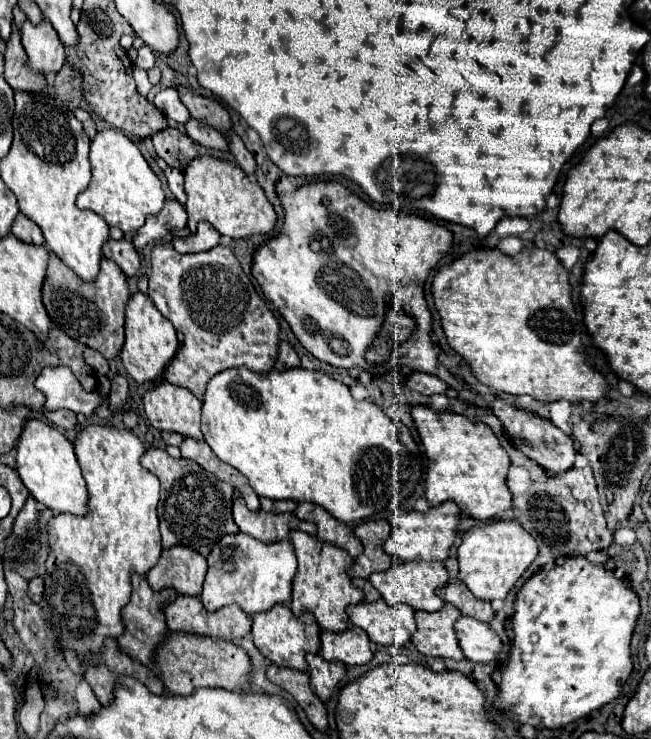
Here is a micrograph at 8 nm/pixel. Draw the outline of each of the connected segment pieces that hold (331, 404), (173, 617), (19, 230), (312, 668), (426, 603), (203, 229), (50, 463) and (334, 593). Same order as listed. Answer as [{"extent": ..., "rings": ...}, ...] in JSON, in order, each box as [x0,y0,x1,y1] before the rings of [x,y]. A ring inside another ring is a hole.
[{"extent":[202,368,408,524],"rings":[[[230,368],[230,370],[224,370],[220,374],[216,374],[210,382],[208,382],[208,388],[206,388],[206,398],[204,398],[204,404],[202,404],[202,432],[204,432],[204,440],[206,444],[214,450],[214,454],[234,466],[236,470],[240,470],[248,480],[250,480],[250,486],[254,488],[254,492],[262,498],[270,498],[270,500],[296,500],[296,502],[312,502],[312,504],[318,504],[322,506],[324,510],[328,510],[336,520],[344,522],[344,524],[360,524],[368,518],[376,520],[376,518],[384,518],[386,514],[386,520],[390,520],[390,504],[392,500],[396,498],[396,494],[402,492],[402,480],[400,480],[400,454],[406,454],[406,460],[408,460],[408,450],[404,446],[400,446],[398,442],[398,426],[388,418],[388,414],[378,408],[374,402],[370,400],[356,400],[352,394],[350,394],[350,388],[344,386],[342,382],[338,380],[332,380],[330,376],[326,374],[320,374],[320,372],[312,372],[312,370],[300,370],[300,368],[292,368],[290,372],[278,372],[278,370],[272,370],[270,374],[266,376],[258,376],[254,372],[250,372],[248,368]]]},{"extent":[164,596,250,642],"rings":[[[178,596],[166,606],[164,614],[170,632],[190,632],[228,642],[250,634],[250,618],[238,604],[228,604],[216,612],[208,612],[196,596]]]},{"extent":[12,214,44,246],"rings":[[[24,214],[16,216],[14,226],[12,226],[12,234],[14,234],[18,240],[28,242],[28,244],[36,244],[36,246],[42,246],[42,244],[44,244],[42,230],[40,230],[30,218],[26,218]]]},{"extent":[306,654,346,702],"rings":[[[308,654],[306,660],[308,660],[312,690],[322,702],[328,702],[332,692],[338,688],[338,684],[346,676],[346,666],[340,662],[328,662],[320,654]]]},{"extent":[370,562,448,612],"rings":[[[400,562],[386,572],[372,574],[370,582],[390,606],[408,604],[414,610],[436,612],[444,606],[444,600],[438,596],[438,588],[444,588],[444,584],[448,584],[448,570],[442,562]]]},{"extent":[172,222,220,254],"rings":[[[200,222],[196,234],[190,234],[188,238],[176,238],[172,244],[180,254],[206,252],[212,250],[216,244],[220,244],[220,234],[208,222]]]},{"extent":[16,420,88,514],"rings":[[[28,420],[22,436],[16,444],[16,470],[30,490],[30,494],[50,508],[54,514],[88,514],[88,490],[80,474],[80,466],[74,454],[74,444],[56,428],[42,420]]]},{"extent":[290,530,364,632],"rings":[[[300,530],[290,532],[290,542],[292,542],[292,546],[296,550],[296,558],[298,558],[298,574],[292,584],[290,610],[294,612],[296,618],[300,618],[304,612],[314,614],[314,618],[322,630],[344,632],[348,628],[346,606],[355,605],[364,600],[362,590],[352,586],[350,578],[346,574],[346,570],[354,564],[354,560],[342,548],[322,544],[316,538],[312,538]]]}]

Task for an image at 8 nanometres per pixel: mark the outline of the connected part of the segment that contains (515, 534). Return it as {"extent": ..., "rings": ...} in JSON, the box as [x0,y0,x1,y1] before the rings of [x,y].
{"extent":[458,522,538,600],"rings":[[[492,522],[484,526],[470,528],[462,536],[462,544],[458,548],[458,562],[460,562],[460,574],[458,578],[472,590],[472,594],[480,600],[506,600],[508,592],[516,584],[516,580],[524,574],[524,570],[534,562],[538,556],[538,544],[524,532],[524,528],[518,522]]]}

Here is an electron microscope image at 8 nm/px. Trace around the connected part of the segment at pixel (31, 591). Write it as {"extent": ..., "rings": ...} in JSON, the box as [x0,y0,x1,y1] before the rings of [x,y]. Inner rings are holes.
{"extent":[28,578,44,602],"rings":[[[34,578],[28,582],[28,596],[32,602],[40,602],[42,600],[42,592],[44,592],[44,580],[42,578]]]}

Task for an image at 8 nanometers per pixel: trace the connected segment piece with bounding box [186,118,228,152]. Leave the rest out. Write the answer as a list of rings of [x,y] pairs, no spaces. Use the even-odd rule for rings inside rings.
[[[194,118],[186,124],[186,134],[188,134],[194,142],[198,142],[198,144],[202,144],[202,146],[206,146],[206,148],[220,150],[220,152],[228,152],[228,142],[226,142],[226,138],[224,138],[220,132],[216,132],[214,128],[210,128],[210,126],[202,124],[202,122],[196,122]]]

